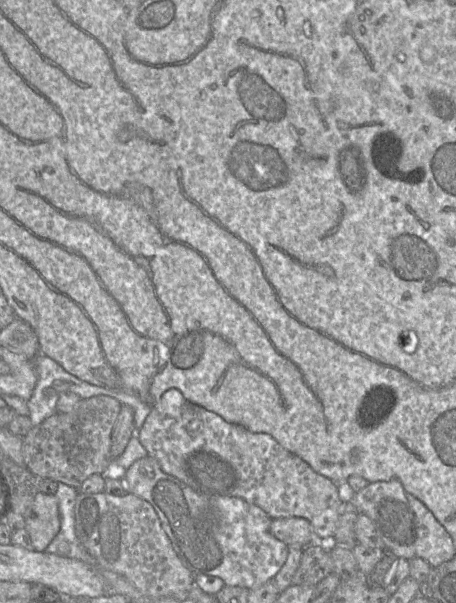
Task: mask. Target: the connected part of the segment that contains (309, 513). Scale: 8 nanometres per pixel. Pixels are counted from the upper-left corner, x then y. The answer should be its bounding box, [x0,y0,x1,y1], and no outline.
[139,389,342,537]

